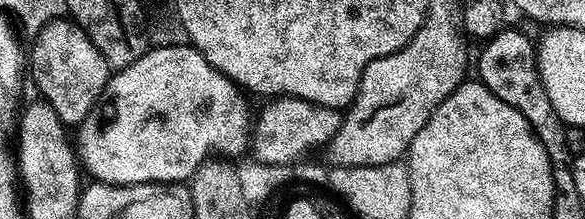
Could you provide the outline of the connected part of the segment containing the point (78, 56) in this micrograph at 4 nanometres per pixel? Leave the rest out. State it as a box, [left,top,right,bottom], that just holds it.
[30,17,110,125]

